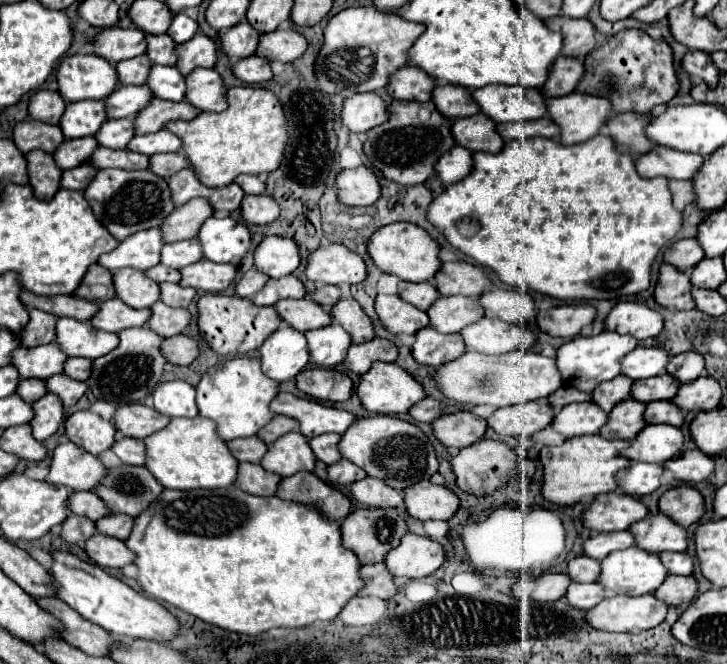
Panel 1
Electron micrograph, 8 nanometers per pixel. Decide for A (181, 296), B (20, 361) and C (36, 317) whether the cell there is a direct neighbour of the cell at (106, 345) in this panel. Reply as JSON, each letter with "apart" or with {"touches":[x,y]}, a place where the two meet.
{"A":"apart","B":{"touches":[60,349]},"C":{"touches":[54,330]}}

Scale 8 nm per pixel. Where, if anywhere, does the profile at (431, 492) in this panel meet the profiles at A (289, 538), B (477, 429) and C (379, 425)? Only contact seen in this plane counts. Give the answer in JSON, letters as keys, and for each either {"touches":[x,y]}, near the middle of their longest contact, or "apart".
{"A":"apart","B":"apart","C":{"touches":[416,482]}}

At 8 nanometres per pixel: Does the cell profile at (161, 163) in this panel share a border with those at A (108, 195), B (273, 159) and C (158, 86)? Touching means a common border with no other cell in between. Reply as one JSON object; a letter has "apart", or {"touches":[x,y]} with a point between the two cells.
{"A":{"touches":[156,174]},"B":{"touches":[185,156]},"C":"apart"}

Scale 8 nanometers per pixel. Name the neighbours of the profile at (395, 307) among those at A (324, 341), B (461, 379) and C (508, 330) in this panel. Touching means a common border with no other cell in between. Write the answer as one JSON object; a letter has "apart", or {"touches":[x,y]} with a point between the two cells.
{"A":"apart","B":"apart","C":"apart"}

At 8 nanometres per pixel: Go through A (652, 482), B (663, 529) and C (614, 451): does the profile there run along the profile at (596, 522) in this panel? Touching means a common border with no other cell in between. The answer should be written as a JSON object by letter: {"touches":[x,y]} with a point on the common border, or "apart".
{"A":{"touches":[626,493]},"B":{"touches":[637,521]},"C":{"touches":[600,494]}}

